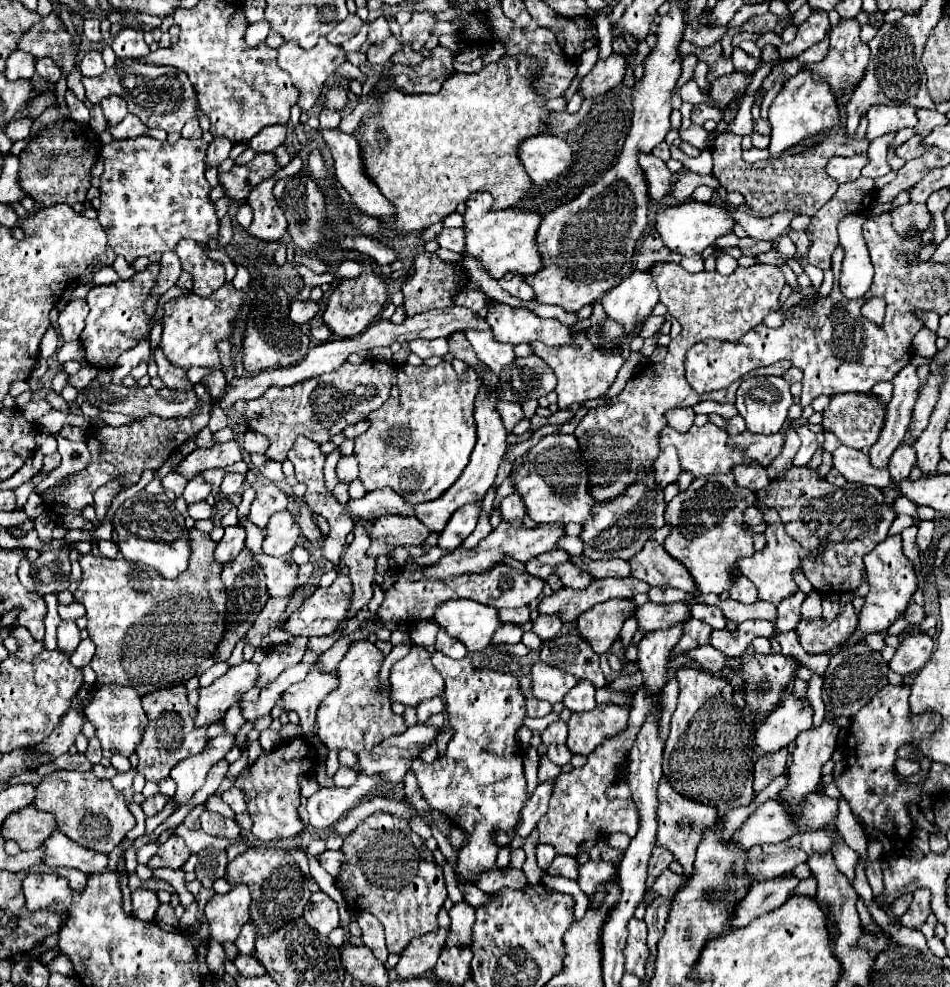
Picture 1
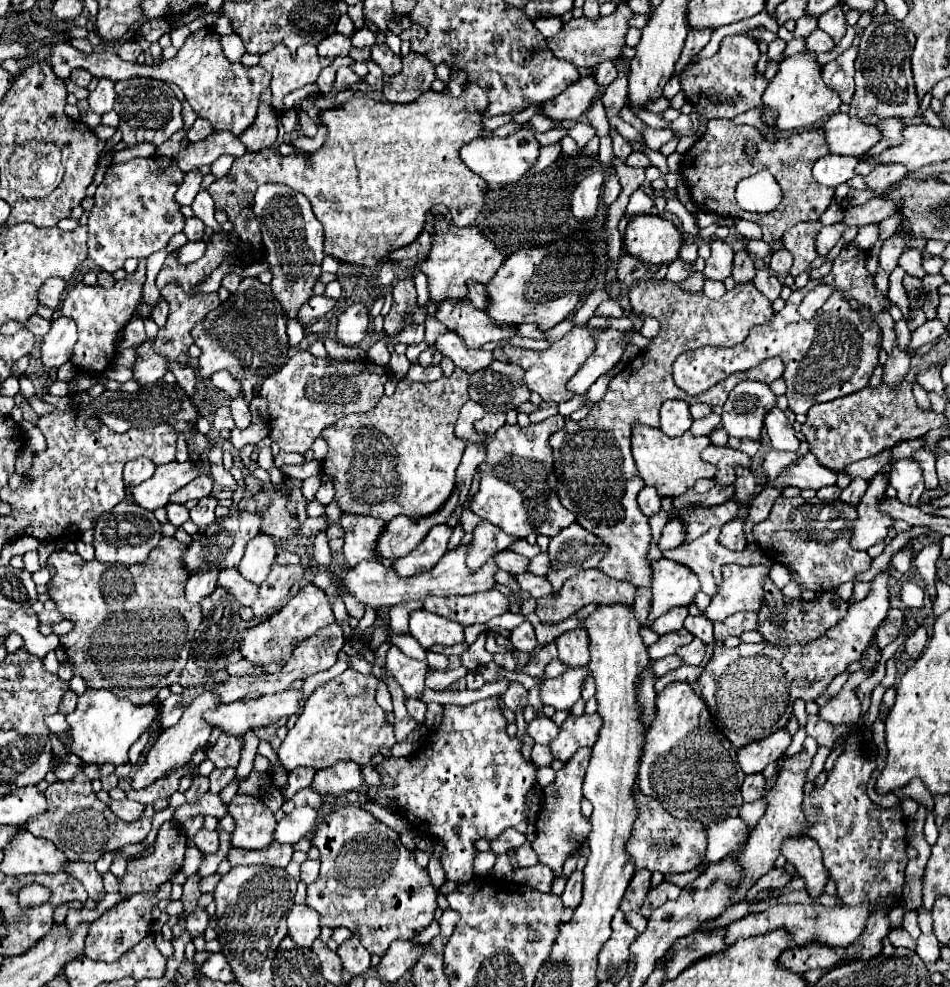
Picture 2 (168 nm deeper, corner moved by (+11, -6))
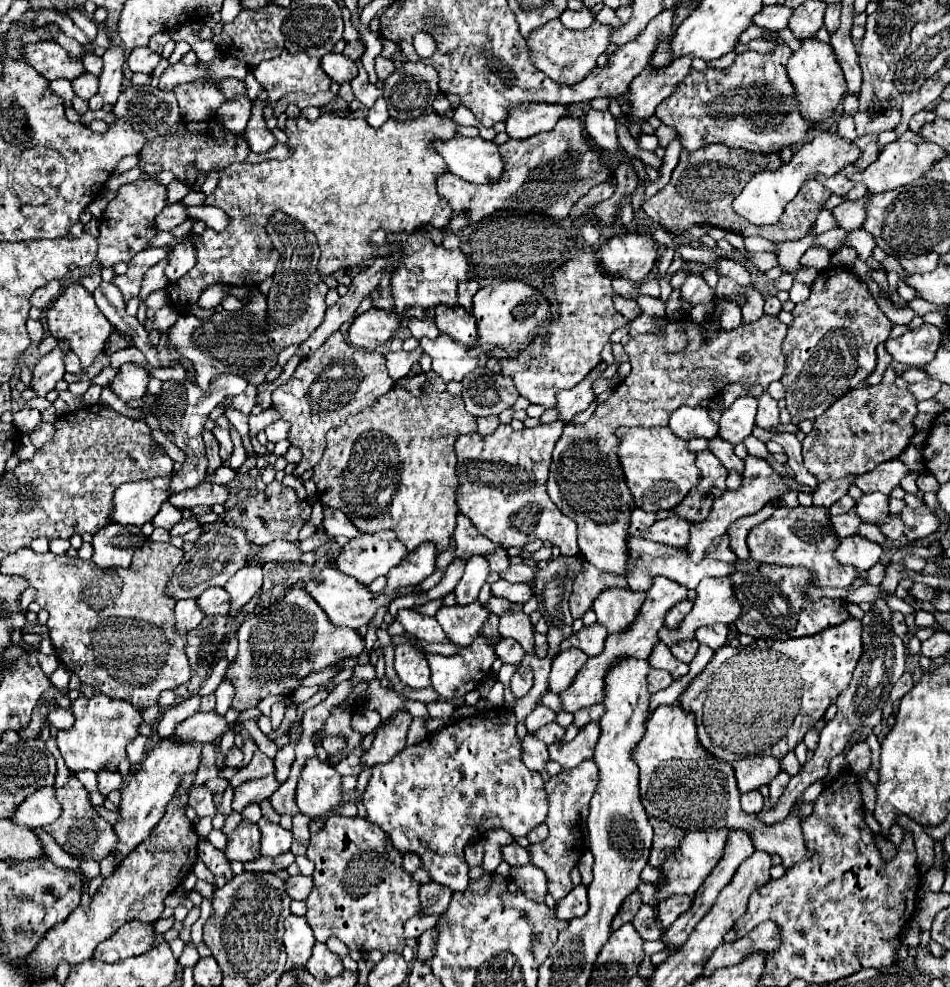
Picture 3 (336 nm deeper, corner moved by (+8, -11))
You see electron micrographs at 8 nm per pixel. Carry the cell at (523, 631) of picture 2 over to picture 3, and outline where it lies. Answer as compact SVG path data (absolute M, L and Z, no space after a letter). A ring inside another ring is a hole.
M500 638L494 650L504 664L518 664L524 658L524 650L514 638Z

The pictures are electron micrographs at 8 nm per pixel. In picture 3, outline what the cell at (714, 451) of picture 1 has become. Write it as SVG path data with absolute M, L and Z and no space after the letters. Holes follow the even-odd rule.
M618 428L620 438L618 458L624 468L628 488L638 508L662 510L676 508L686 494L698 484L700 470L696 468L696 454L688 450L688 442L676 438L670 428Z

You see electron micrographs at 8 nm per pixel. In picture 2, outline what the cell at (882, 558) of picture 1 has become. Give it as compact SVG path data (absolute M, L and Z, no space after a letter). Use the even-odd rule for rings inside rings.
M887 571L879 573L873 579L871 593L863 601L849 605L847 615L835 627L831 627L825 635L821 635L819 639L815 639L807 645L775 647L767 641L761 641L757 645L741 643L735 649L725 647L725 645L717 647L715 653L713 653L713 659L707 663L705 671L697 679L699 697L705 703L711 703L711 695L715 695L715 683L719 683L719 675L723 675L723 671L727 671L727 663L735 663L735 659L743 659L743 655L767 655L767 659L779 659L779 667L783 667L783 675L787 675L787 687L791 687L791 699L817 701L837 675L847 671L847 667L853 661L861 659L861 655L867 649L869 641L875 637L875 629L879 627L879 623L883 623L883 619L887 615L887 609L889 609L887 581L889 581L889 573Z

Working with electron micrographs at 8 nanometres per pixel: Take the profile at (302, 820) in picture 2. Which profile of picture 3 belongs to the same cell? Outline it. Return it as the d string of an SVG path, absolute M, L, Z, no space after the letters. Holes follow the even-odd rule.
M262 820L258 822L260 832L262 832L262 844L260 844L260 852L262 856L278 856L290 850L294 834L292 830L282 828L280 824L272 824L270 820Z

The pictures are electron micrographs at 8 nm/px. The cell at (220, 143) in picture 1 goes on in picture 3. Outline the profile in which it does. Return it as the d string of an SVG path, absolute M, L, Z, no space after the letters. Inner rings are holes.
M182 202L168 204L158 216L156 216L156 226L160 230L172 230L178 224L182 224L188 218L188 206Z

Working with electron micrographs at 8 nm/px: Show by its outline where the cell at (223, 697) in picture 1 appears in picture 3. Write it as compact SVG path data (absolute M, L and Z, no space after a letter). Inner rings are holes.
M174 736L162 738L138 764L134 774L130 776L128 784L122 790L122 804L120 812L124 816L124 822L118 822L114 826L114 832L118 834L120 842L116 846L116 864L120 864L122 858L126 858L142 840L150 836L150 830L158 824L162 818L162 812L166 812L166 804L174 796L174 788L178 788L178 780L186 776L186 772L196 772L202 760L202 744L178 744Z

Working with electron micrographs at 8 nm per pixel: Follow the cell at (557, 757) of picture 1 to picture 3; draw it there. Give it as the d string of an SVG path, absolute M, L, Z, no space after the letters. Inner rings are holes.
M526 736L524 742L522 742L522 748L524 748L524 764L530 768L530 770L544 770L546 762L550 760L548 756L548 746L544 742L540 742L536 736Z

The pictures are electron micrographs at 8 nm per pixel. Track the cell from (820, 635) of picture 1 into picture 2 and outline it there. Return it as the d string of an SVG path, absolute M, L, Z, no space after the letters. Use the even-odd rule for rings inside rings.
M767 579L763 583L763 607L757 611L757 631L765 637L765 641L777 645L777 647L789 647L793 643L809 643L815 637L823 635L831 625L839 623L843 615L847 613L849 605L833 591L821 593L813 603L801 601L801 599L789 599L783 595L783 591Z

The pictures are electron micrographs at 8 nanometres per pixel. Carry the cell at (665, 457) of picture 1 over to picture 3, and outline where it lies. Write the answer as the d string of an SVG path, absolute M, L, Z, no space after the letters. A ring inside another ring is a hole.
M634 508L632 520L630 520L630 536L642 536L642 532L646 532L646 528L656 520L658 520L656 512L646 512L642 508Z

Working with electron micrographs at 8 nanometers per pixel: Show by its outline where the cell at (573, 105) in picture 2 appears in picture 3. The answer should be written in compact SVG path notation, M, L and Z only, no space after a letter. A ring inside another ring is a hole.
M520 104L506 120L506 134L510 138L528 138L538 132L554 128L562 118L570 116L570 108L562 104Z

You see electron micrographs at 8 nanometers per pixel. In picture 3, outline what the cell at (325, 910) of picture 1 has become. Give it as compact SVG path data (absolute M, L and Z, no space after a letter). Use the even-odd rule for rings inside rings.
M288 916L284 920L284 948L290 964L304 966L312 954L314 934L304 916Z

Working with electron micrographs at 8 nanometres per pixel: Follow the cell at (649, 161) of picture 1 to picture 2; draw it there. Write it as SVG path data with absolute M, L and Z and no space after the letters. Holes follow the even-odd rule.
M611 129L609 135L611 135L611 139L613 139L613 153L615 153L615 157L619 157L621 161L625 161L625 159L629 157L629 153L633 151L631 145L629 145L629 141L623 139L623 137L617 133L617 129Z

